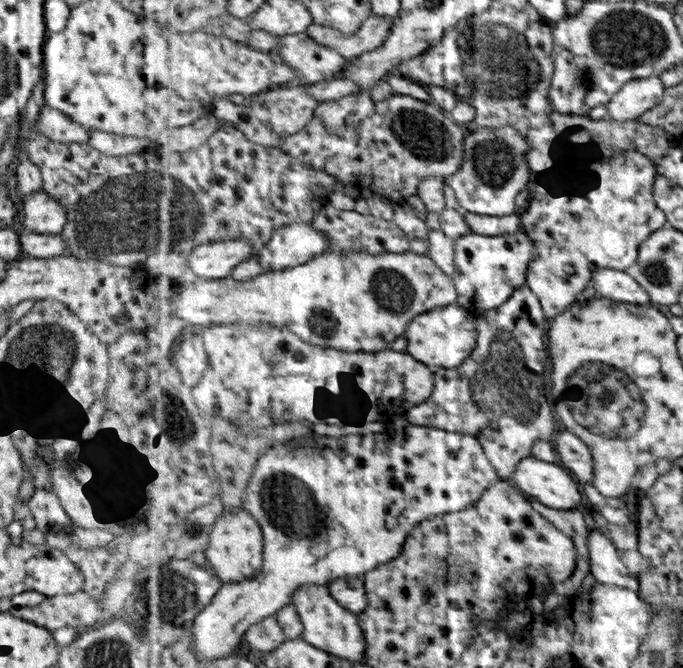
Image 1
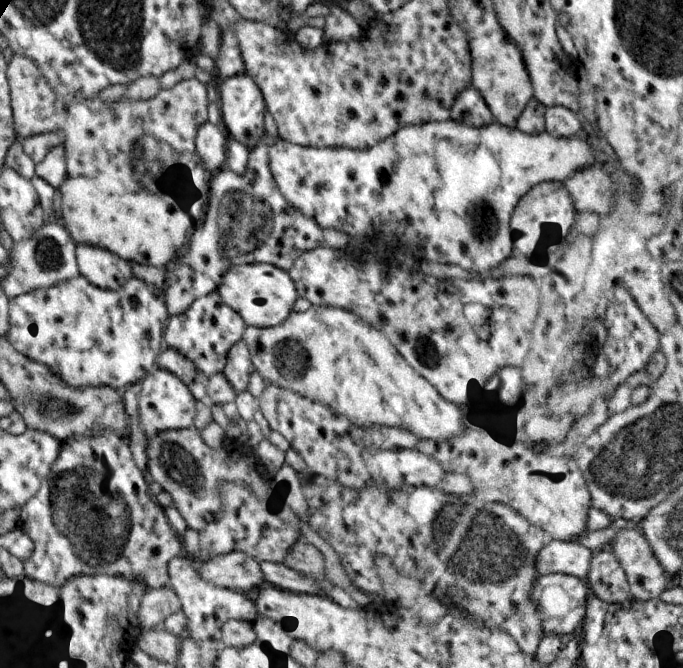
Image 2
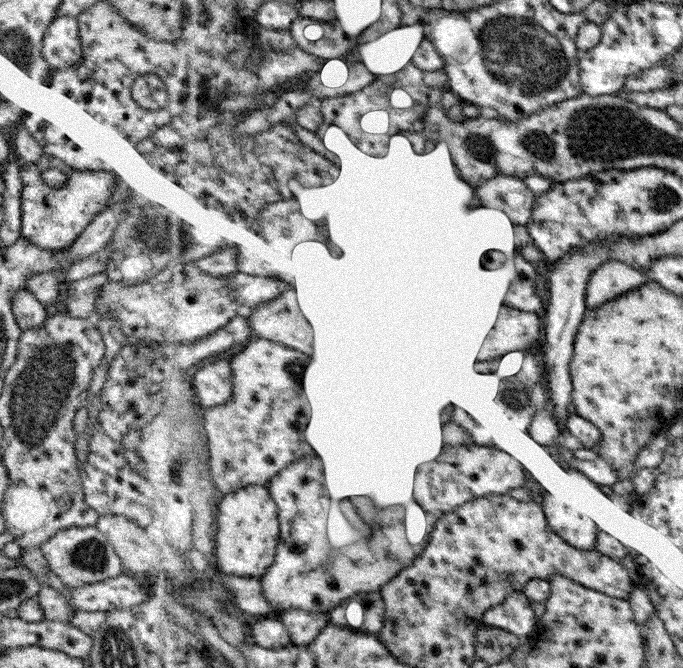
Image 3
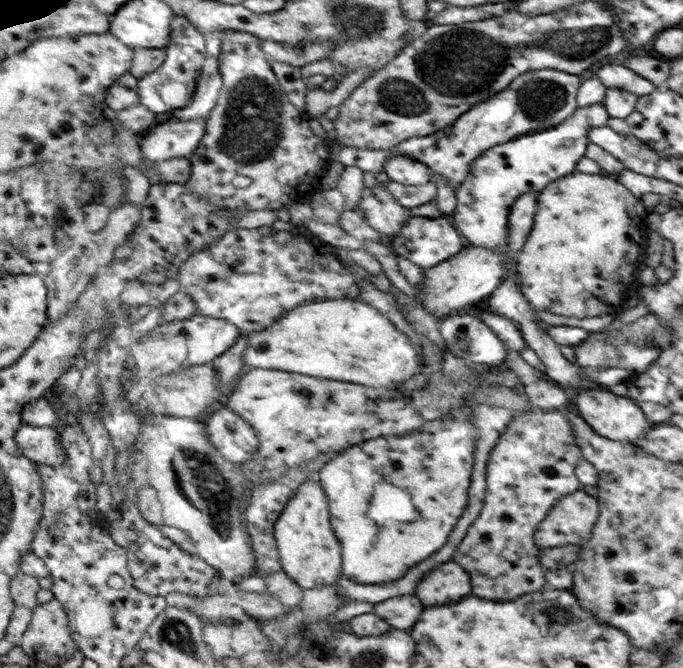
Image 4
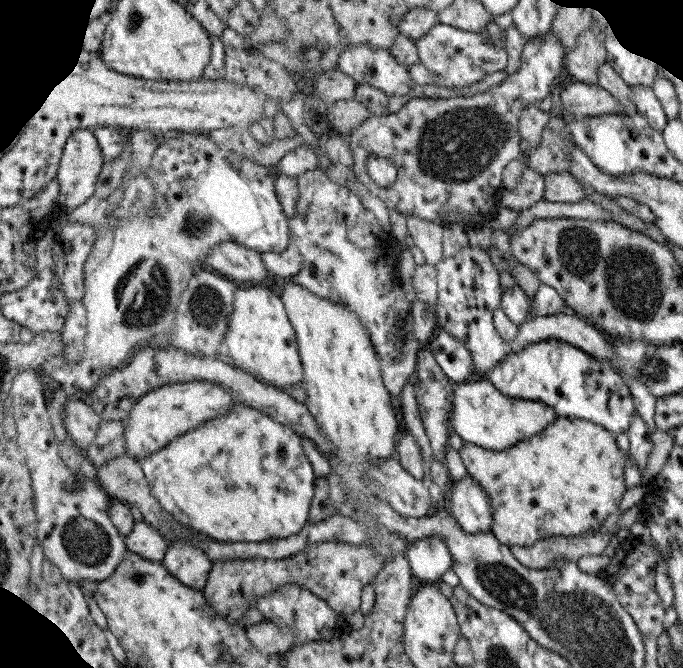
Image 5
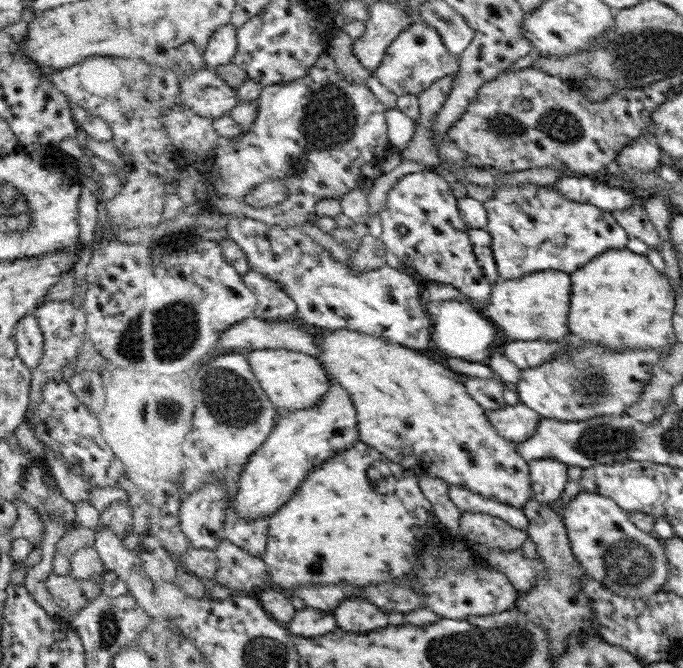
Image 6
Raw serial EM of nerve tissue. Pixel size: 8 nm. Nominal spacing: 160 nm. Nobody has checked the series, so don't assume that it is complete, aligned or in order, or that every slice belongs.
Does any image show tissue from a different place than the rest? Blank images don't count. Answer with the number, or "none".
none

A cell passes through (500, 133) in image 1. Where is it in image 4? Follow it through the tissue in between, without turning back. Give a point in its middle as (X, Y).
(400, 168)

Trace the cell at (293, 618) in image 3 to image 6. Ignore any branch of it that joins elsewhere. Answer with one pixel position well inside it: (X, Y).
(311, 623)

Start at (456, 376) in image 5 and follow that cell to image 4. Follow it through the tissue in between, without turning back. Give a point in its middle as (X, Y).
(429, 242)

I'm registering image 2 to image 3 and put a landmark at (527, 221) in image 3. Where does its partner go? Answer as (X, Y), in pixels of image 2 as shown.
(162, 364)

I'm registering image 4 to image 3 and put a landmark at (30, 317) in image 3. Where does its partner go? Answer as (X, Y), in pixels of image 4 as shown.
(20, 440)

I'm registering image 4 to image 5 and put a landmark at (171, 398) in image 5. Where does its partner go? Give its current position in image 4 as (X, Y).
(299, 511)

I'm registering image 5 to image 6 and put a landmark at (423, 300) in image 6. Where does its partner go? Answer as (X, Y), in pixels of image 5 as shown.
(423, 352)

